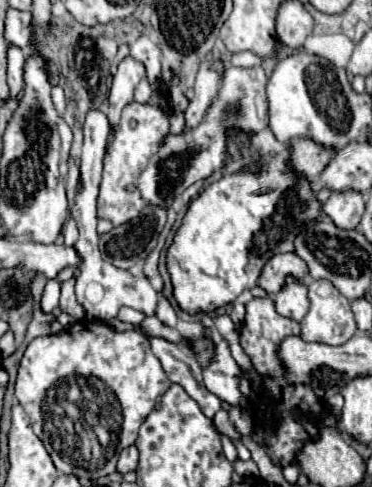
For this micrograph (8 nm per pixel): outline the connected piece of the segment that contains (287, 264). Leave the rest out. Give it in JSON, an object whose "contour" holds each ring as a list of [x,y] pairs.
{"contour":[[[283,254],[283,256],[275,256],[265,264],[259,284],[269,296],[275,296],[285,288],[287,276],[293,276],[301,284],[305,280],[305,274],[309,274],[307,264],[297,254]]]}

